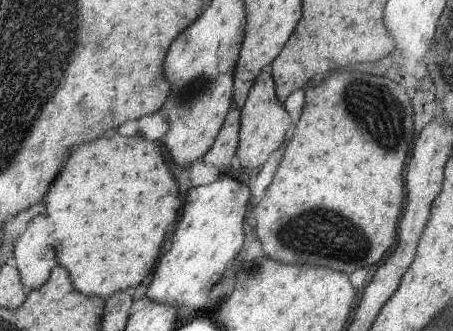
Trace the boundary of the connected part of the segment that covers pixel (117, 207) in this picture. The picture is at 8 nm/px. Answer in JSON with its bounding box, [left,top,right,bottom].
[45,133,181,299]

